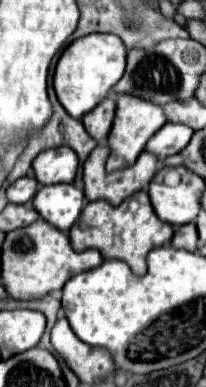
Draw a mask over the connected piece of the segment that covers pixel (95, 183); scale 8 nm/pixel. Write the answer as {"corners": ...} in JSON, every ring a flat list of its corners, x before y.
{"corners":[[102,142,102,144,98,144,98,146,94,148,94,152,88,156,88,160,86,160,86,164,84,164,84,192,86,192,86,198,88,198,88,200,98,200,98,198,102,198,102,200,106,200,106,202,110,202,110,204,114,204,114,206,118,206,118,204,122,204,126,198,130,198,134,192,146,190,148,184,150,184,150,180,152,180,154,174,158,172,158,158,156,158,154,154,150,154,150,152,142,152,142,154,138,156,136,164,108,174,106,168,104,168,104,164,106,164,106,160,108,160,108,154,110,154,110,148,108,148,108,144]]}

